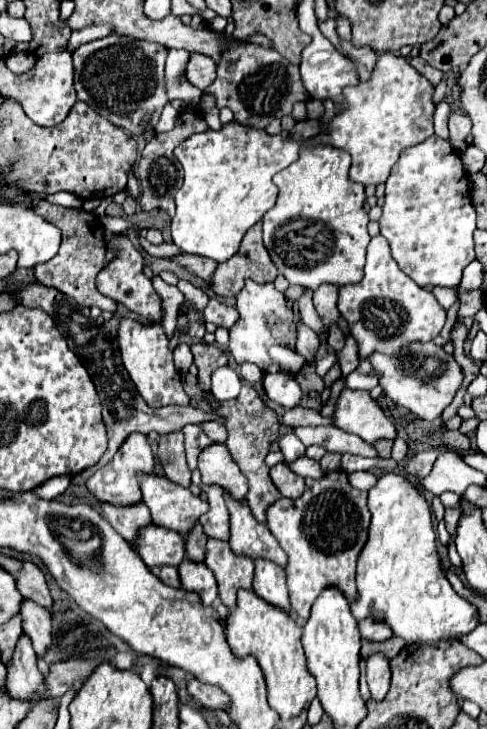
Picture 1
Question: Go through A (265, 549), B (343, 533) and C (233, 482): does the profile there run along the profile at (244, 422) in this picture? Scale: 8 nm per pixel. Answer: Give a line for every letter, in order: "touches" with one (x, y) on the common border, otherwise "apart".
A: touches (253, 515)
B: touches (269, 507)
C: touches (240, 471)

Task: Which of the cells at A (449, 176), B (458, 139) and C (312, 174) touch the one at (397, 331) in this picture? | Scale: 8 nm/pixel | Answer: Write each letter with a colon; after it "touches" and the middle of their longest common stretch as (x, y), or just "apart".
A: touches (397, 263)
B: apart
C: touches (363, 267)

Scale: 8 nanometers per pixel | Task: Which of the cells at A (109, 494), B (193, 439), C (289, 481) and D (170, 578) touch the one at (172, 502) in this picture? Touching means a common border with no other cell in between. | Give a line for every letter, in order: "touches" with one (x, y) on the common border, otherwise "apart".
A: touches (140, 484)
B: apart
C: apart
D: apart

